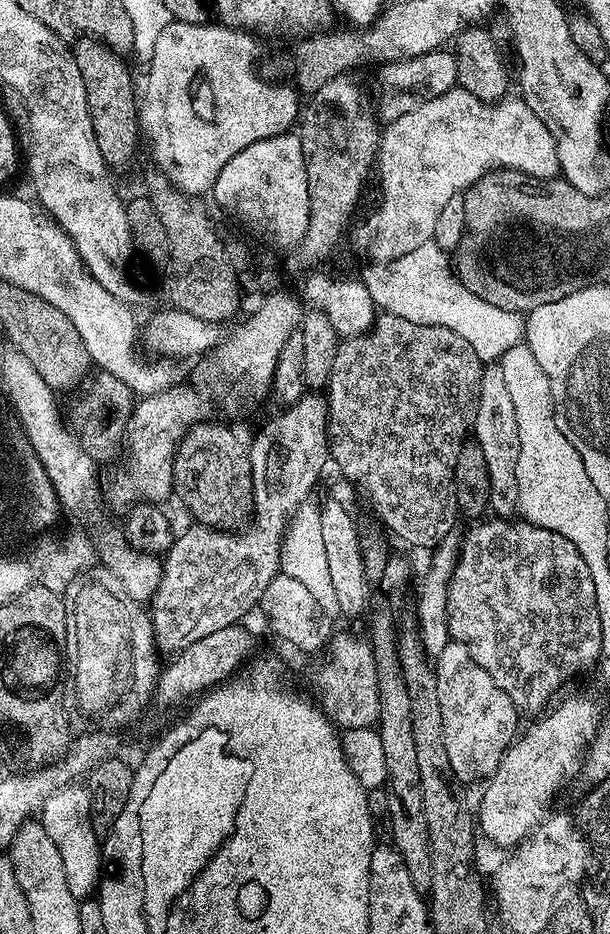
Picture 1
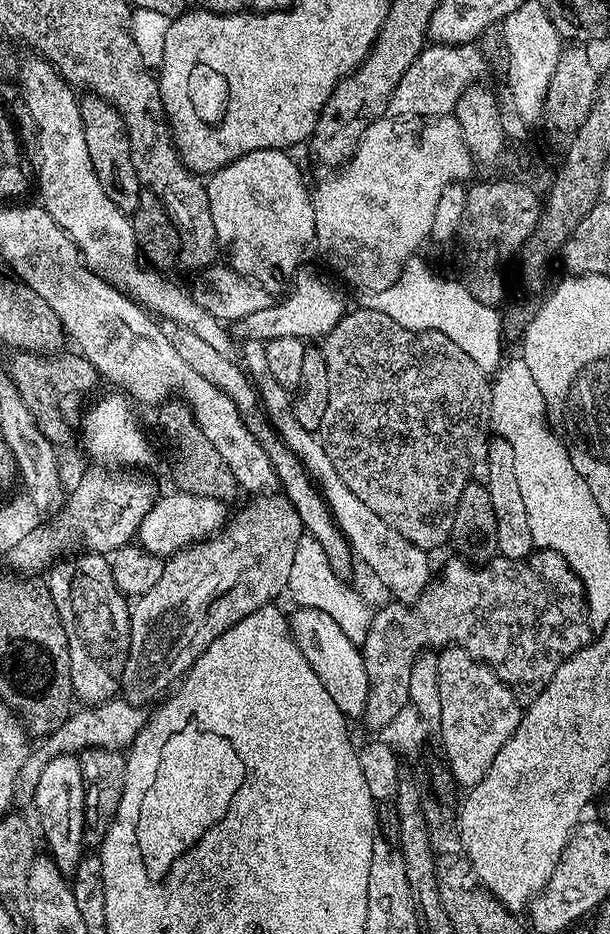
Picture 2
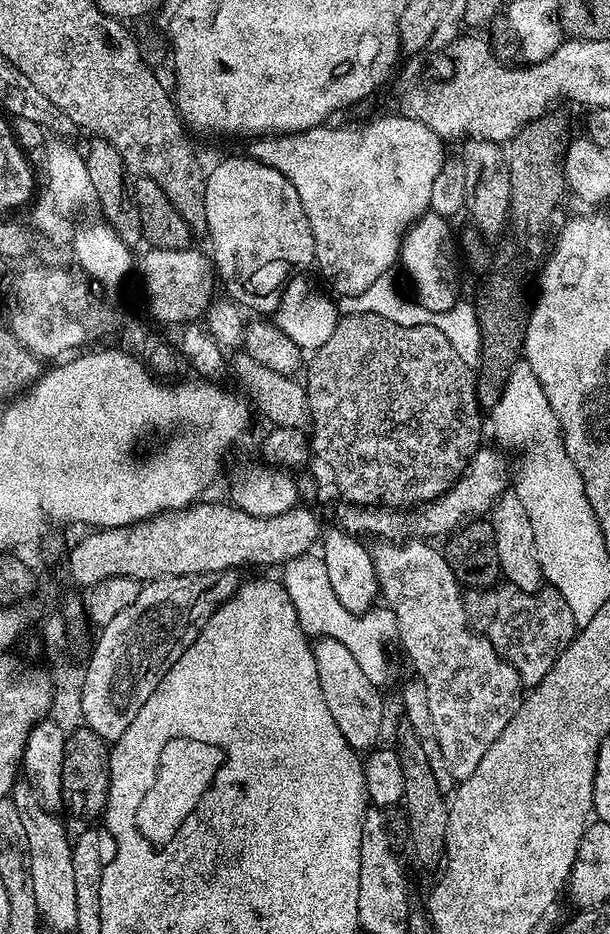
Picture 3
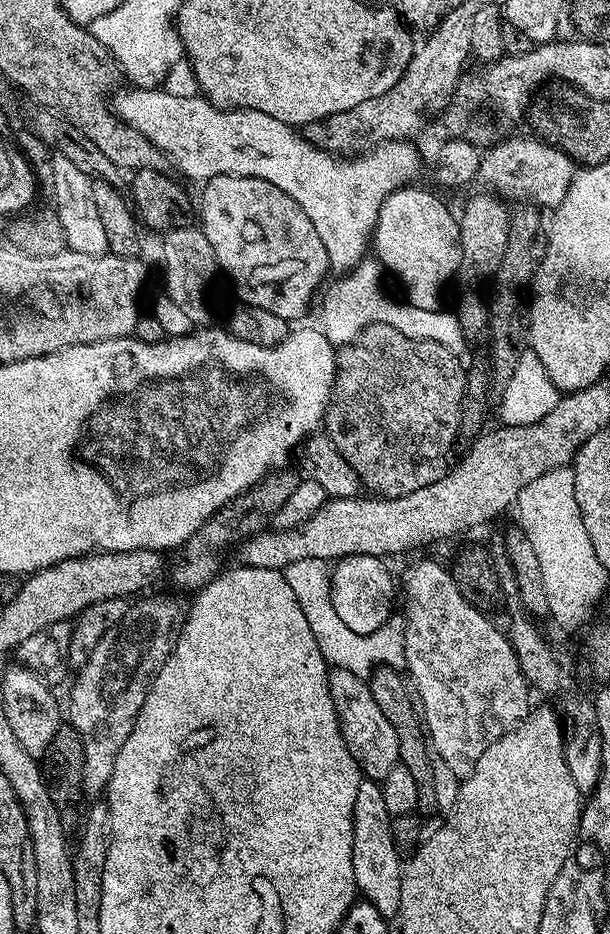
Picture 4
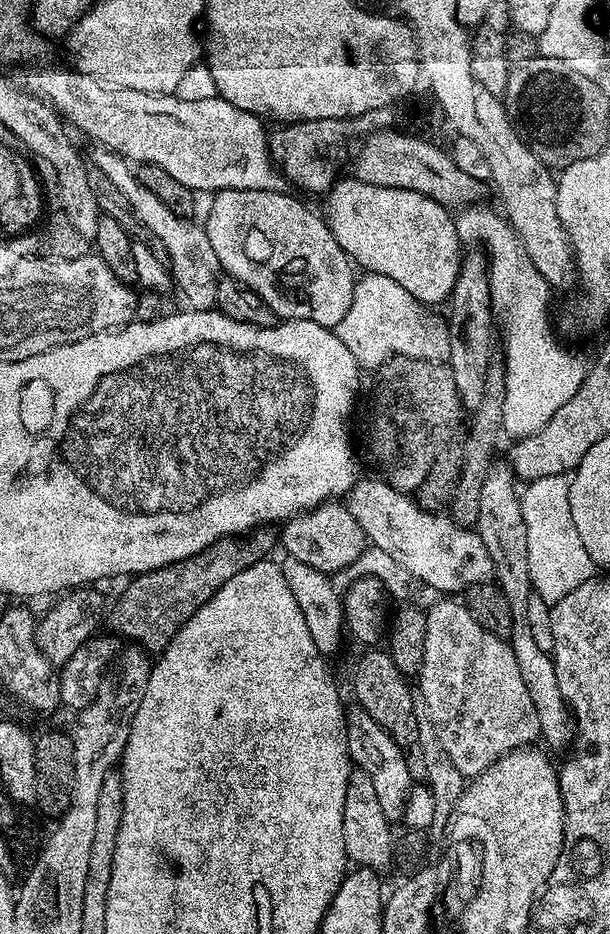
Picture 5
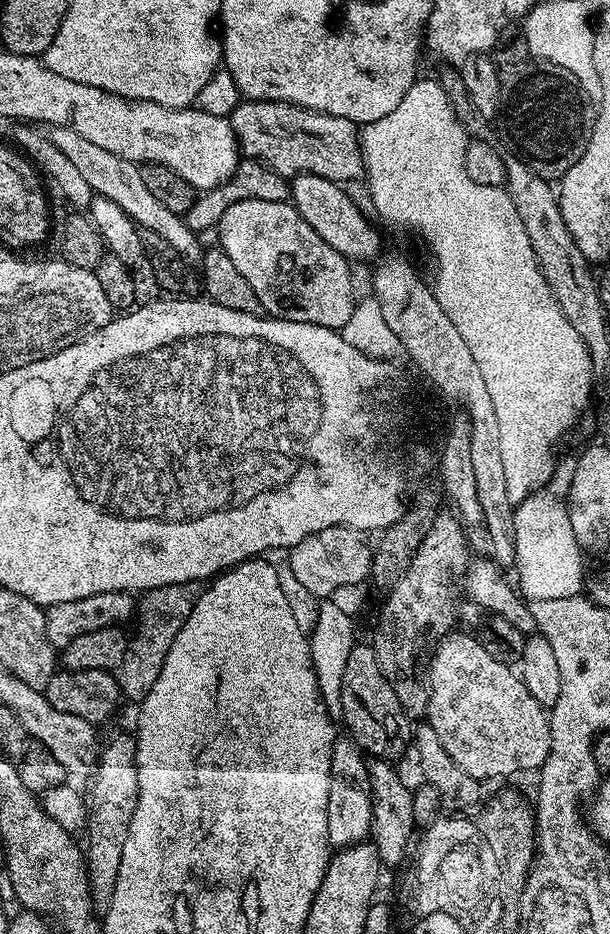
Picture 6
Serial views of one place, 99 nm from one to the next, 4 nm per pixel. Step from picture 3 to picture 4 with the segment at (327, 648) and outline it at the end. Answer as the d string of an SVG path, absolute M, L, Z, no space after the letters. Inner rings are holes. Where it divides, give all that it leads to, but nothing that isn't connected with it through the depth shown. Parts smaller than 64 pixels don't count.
M332 668L328 673L328 689L340 719L342 738L354 762L358 762L361 773L367 779L384 781L390 770L394 770L394 766L400 763L398 734L394 734L394 726L390 726L382 710L378 710L378 702L374 702L374 694L368 689L368 680L350 674L350 670Z

